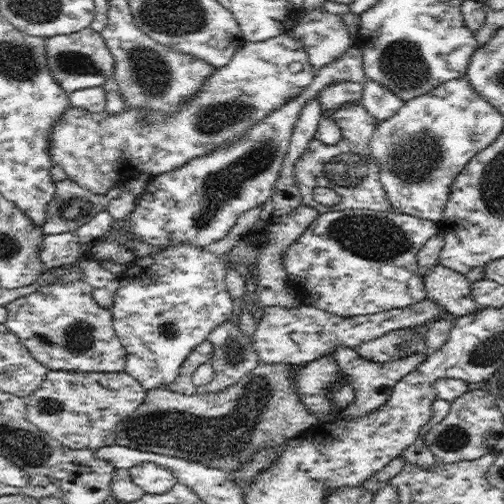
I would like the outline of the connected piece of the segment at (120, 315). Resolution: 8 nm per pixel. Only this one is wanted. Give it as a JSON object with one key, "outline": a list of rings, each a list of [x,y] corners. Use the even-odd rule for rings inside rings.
{"outline":[[[191,244],[159,246],[159,253],[149,254],[131,262],[122,273],[112,308],[112,326],[125,348],[127,359],[125,371],[131,374],[147,390],[166,387],[179,376],[186,357],[202,344],[217,326],[227,319],[235,318],[238,304],[227,290],[227,273],[223,257],[204,251]]]}

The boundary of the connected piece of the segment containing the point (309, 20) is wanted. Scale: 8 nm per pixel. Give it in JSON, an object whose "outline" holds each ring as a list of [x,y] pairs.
{"outline":[[[324,8],[304,10],[292,28],[292,36],[304,46],[316,70],[340,60],[355,45],[343,18]]]}

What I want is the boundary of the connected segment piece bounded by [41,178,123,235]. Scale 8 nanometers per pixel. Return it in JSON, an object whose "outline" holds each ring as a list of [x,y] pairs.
{"outline":[[[69,178],[55,185],[56,194],[49,202],[45,223],[41,226],[44,235],[77,231],[96,213],[110,208],[109,202],[123,190],[120,184],[115,184],[106,194],[94,194]]]}

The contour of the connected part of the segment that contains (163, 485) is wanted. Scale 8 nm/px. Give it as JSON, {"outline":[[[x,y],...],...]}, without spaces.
{"outline":[[[141,462],[128,469],[128,472],[146,494],[167,493],[177,483],[176,475],[169,468],[155,462]]]}

